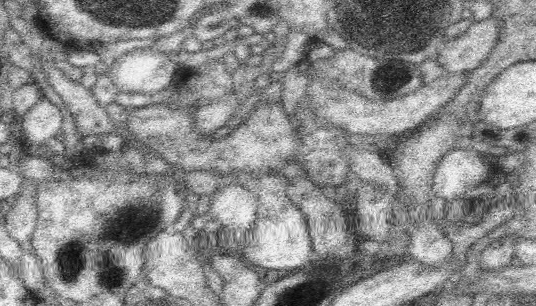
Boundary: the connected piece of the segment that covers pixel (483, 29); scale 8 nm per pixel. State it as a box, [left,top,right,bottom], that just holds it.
[438,16,502,74]

